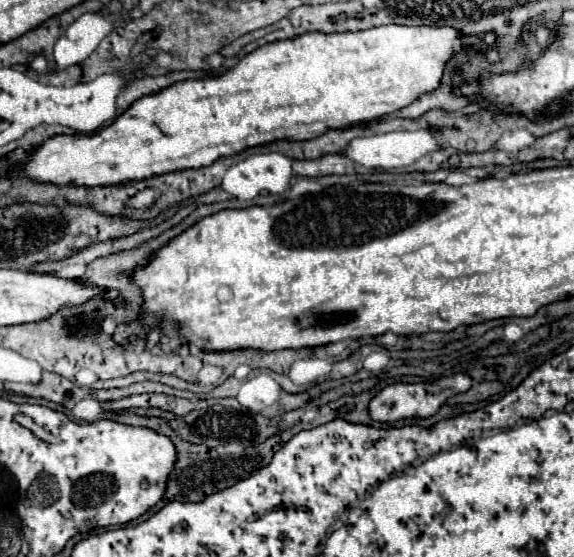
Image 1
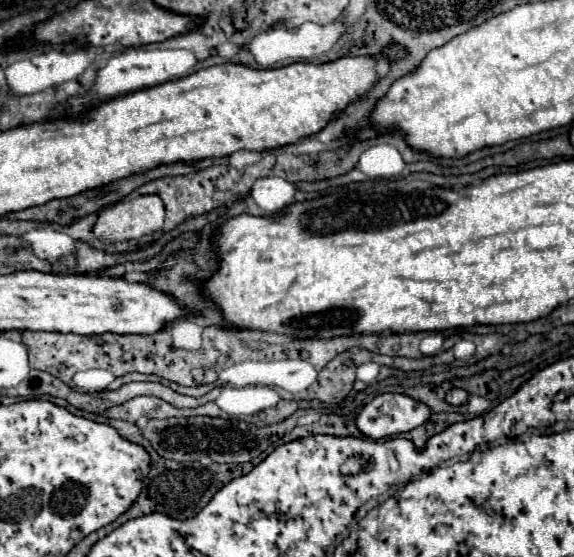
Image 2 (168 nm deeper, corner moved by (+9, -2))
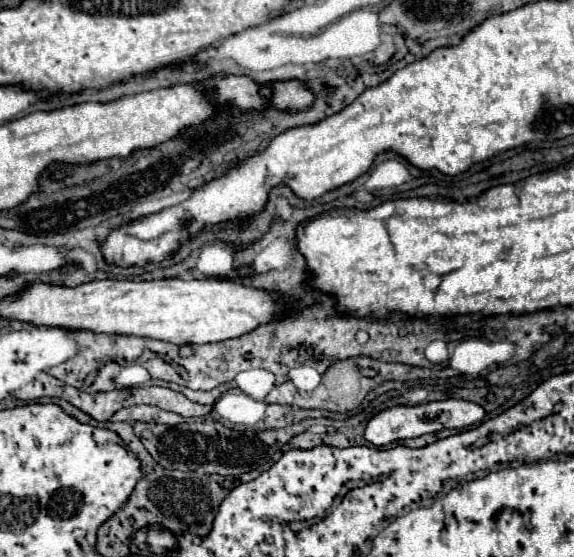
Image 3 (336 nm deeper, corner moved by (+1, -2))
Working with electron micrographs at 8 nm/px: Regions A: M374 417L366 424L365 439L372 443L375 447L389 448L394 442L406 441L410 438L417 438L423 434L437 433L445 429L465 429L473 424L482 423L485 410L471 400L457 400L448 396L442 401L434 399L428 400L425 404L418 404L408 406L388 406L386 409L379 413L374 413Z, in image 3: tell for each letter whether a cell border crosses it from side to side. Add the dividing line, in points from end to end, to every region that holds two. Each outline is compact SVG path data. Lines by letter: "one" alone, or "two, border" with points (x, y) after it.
A: one

